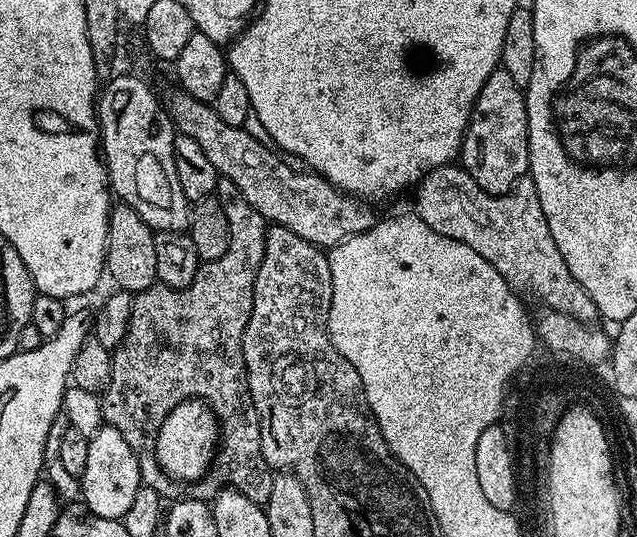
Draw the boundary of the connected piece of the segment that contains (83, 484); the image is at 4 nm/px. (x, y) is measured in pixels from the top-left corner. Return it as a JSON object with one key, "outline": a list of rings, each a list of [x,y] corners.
{"outline":[[[107,426],[95,432],[88,445],[90,454],[86,458],[86,470],[79,477],[83,507],[98,514],[98,518],[123,521],[126,510],[130,510],[134,502],[134,494],[142,487],[138,457],[130,446],[126,446],[126,438]]]}

